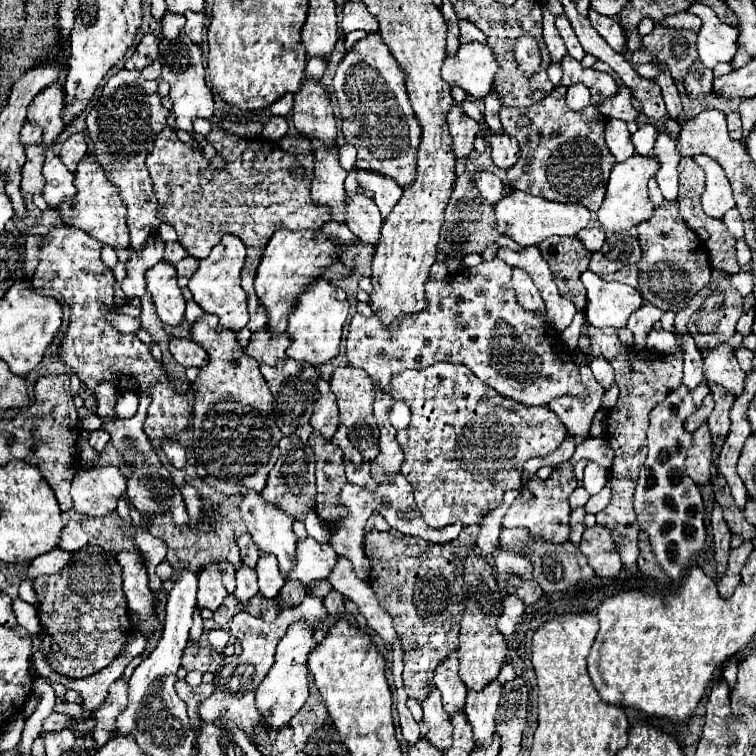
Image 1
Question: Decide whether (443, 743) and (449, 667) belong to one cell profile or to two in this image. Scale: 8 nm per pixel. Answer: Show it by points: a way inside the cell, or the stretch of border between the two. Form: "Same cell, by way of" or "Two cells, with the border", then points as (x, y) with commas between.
Two cells, with the border (435, 687), (438, 688), (438, 690), (440, 690), (444, 710), (451, 717)

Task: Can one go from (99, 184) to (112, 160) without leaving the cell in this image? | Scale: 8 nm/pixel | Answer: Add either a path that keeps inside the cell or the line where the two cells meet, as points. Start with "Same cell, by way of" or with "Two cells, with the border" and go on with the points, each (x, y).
Two cells, with the border (90, 150), (95, 155), (95, 159), (105, 168), (105, 173), (110, 182), (113, 182), (118, 187), (120, 198), (126, 205), (127, 213)

